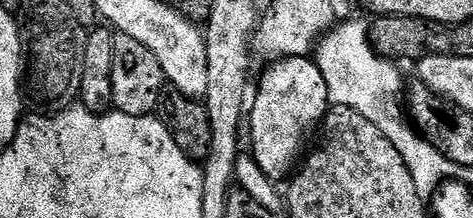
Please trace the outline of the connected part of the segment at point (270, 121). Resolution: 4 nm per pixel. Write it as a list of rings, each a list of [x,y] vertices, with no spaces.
[[[286,56],[270,61],[264,68],[267,69],[259,80],[259,89],[254,89],[249,104],[249,155],[270,180],[286,181],[296,171],[308,147],[307,139],[316,135],[327,115],[331,104],[329,86],[325,86],[325,74],[321,74],[311,56]]]

